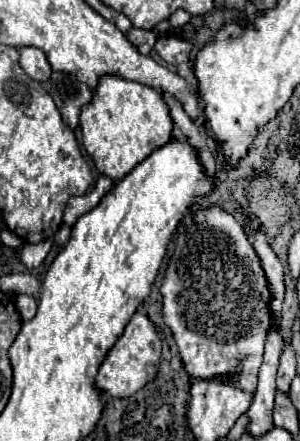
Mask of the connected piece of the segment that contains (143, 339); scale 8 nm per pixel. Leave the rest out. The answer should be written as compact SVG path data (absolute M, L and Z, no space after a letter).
M136 312L130 322L126 324L124 332L116 340L116 344L108 350L98 376L96 376L96 386L110 394L110 396L132 396L140 388L144 388L158 372L158 362L160 362L160 336L156 334L154 324L150 318L142 312Z

